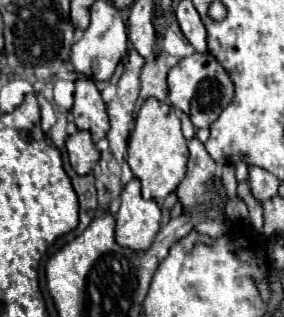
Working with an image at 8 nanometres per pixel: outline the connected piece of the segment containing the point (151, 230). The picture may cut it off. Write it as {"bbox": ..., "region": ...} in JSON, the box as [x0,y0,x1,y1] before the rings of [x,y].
{"bbox":[115,179,161,251],"region":[[[131,179],[121,191],[121,205],[115,219],[117,243],[133,251],[147,251],[159,231],[161,209],[153,199],[143,199],[139,179]]]}

